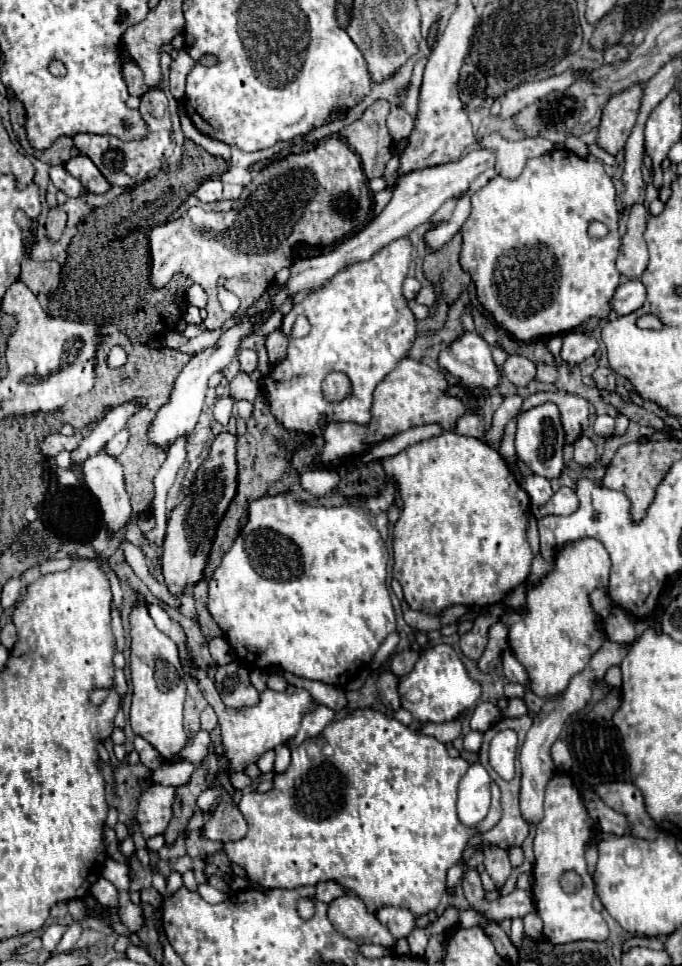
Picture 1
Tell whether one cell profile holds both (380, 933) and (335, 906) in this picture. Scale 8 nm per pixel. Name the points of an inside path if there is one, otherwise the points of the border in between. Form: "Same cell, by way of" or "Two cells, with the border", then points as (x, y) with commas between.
Same cell, by way of (371, 921), (350, 901)

